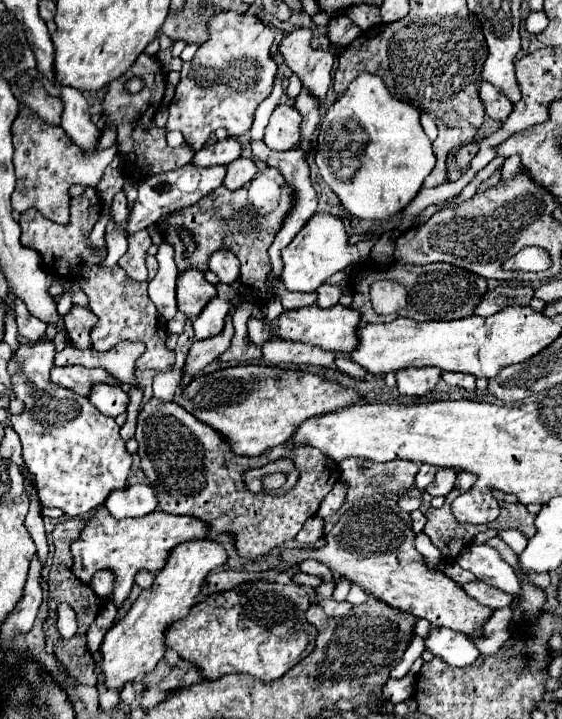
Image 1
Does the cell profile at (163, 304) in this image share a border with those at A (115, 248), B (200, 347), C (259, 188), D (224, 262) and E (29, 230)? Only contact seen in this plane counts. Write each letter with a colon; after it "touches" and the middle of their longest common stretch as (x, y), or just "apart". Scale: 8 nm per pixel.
A: apart
B: apart
C: touches (174, 253)
D: apart
E: touches (149, 295)

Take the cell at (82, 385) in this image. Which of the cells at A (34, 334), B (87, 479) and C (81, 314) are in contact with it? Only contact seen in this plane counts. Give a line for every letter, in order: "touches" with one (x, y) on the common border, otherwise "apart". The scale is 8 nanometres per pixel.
A: apart
B: touches (64, 386)
C: apart

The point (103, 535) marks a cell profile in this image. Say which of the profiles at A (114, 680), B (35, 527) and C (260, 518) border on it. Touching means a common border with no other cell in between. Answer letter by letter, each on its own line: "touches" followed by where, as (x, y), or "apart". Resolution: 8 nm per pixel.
A: touches (176, 546)
B: apart
C: touches (191, 516)

